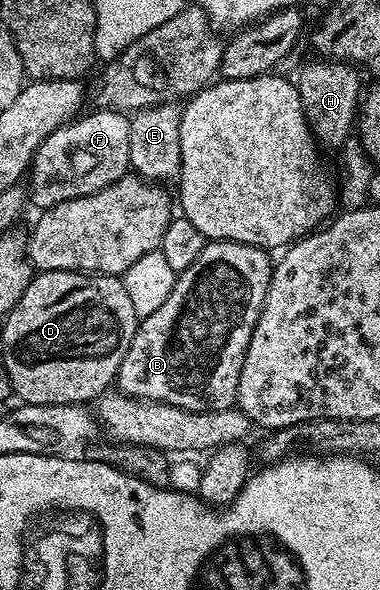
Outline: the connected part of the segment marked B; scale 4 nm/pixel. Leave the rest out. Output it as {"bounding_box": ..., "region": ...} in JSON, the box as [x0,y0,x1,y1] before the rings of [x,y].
{"bounding_box":[118,241,273,410],"region":[[[208,241],[193,264],[178,271],[169,300],[165,300],[157,312],[140,321],[129,344],[129,352],[125,352],[119,365],[118,389],[131,398],[164,402],[182,410],[232,409],[237,402],[237,384],[245,352],[269,288],[273,258],[267,254],[270,253],[266,249],[246,246],[244,242]]]}

